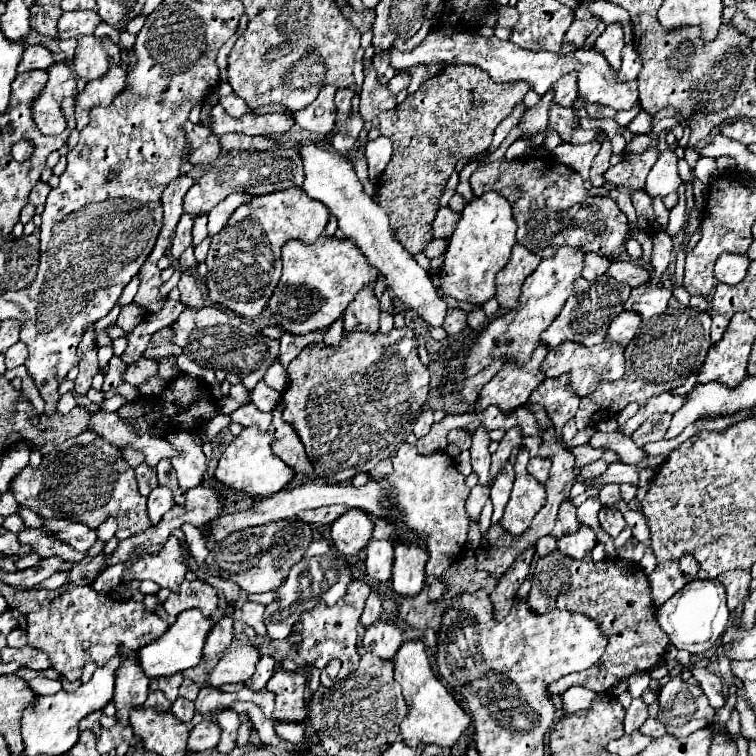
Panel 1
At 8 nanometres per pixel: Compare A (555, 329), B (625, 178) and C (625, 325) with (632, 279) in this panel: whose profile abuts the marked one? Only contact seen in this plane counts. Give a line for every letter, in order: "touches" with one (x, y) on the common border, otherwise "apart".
A: touches (618, 281)
B: apart
C: apart

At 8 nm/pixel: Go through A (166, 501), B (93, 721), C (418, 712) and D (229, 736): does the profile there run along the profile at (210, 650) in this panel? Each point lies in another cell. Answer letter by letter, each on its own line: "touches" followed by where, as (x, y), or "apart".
A: apart
B: apart
C: apart
D: apart

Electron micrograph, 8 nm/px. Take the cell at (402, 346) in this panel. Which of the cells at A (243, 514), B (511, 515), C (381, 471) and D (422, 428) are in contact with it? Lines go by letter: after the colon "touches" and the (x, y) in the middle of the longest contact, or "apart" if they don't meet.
A: touches (335, 482)
B: apart
C: touches (377, 463)
D: touches (416, 421)

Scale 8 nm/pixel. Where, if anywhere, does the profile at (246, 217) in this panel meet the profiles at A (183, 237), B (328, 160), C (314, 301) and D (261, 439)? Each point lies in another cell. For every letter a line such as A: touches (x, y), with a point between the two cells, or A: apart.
A: apart
B: touches (316, 199)
C: touches (282, 261)
D: apart

